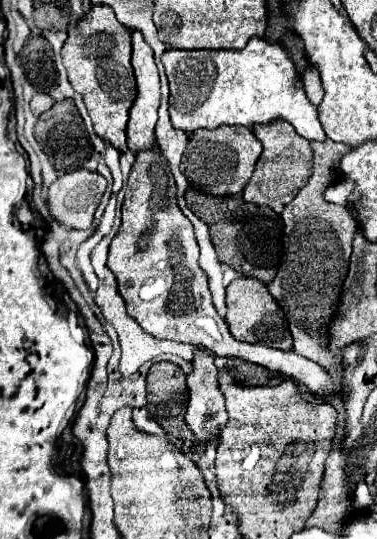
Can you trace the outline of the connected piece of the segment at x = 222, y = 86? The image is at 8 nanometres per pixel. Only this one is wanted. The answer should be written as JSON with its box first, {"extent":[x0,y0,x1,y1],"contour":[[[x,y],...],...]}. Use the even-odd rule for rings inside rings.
{"extent":[161,38,325,140],"contour":[[[251,38],[241,50],[165,50],[161,56],[169,78],[169,116],[171,124],[183,132],[199,128],[217,128],[221,124],[239,124],[253,128],[275,118],[287,120],[299,136],[307,140],[325,140],[317,118],[317,108],[303,92],[289,54],[273,42]]]}

